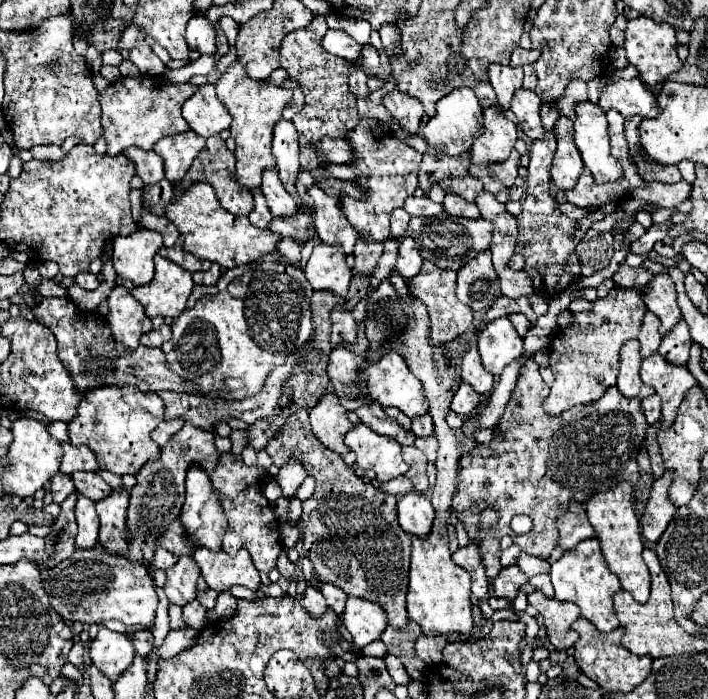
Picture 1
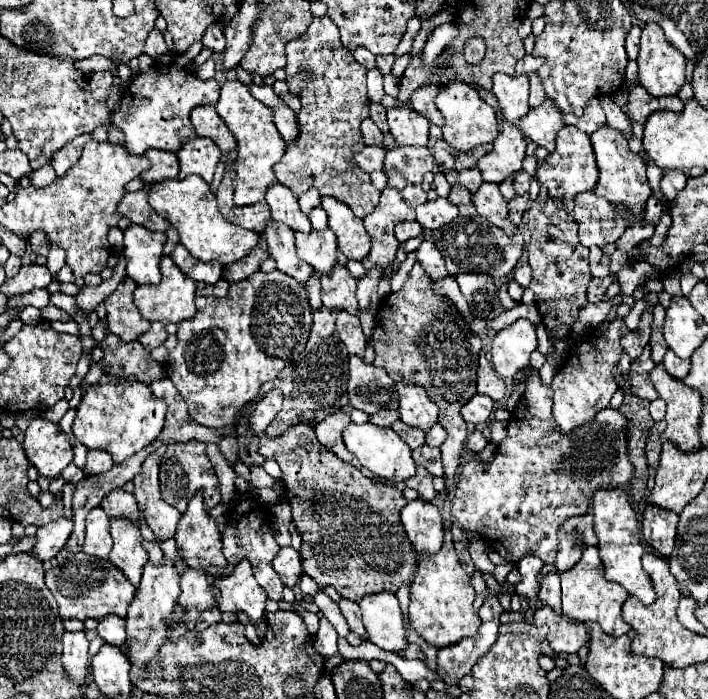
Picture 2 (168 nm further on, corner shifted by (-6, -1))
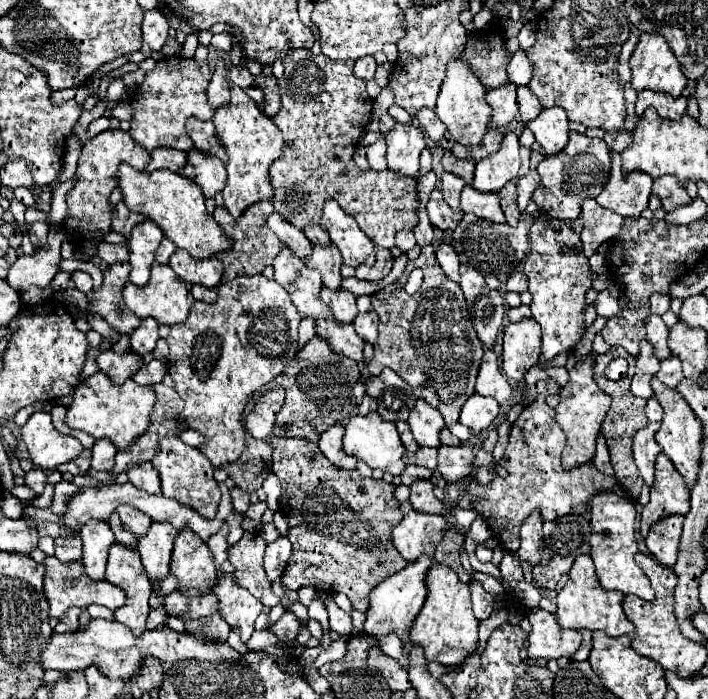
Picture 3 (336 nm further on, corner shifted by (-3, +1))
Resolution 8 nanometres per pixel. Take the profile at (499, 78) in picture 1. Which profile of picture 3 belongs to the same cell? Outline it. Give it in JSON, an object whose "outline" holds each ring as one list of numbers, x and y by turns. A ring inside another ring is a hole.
{"outline":[[511,82,487,90,487,104,493,108,493,116,489,126,491,128,505,128,509,126,517,116,519,116,519,106,517,106,517,86]]}

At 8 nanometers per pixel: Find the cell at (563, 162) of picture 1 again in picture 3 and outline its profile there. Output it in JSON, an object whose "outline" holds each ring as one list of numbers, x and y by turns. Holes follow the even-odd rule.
{"outline":[[579,132,569,134,569,144,555,156,545,156,545,160,537,166,541,184,533,192,533,200,539,206,539,210,547,212,553,218,561,220,575,220,581,212,581,202,585,198,595,198,607,178,609,178,609,148,601,138,589,138]]}

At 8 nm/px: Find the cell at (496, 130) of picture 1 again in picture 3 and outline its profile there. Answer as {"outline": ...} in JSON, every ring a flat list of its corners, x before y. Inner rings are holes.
{"outline":[[507,132,501,140,501,148,475,164,473,188,479,192,499,192,511,178,517,176,521,166,519,140,515,132]]}

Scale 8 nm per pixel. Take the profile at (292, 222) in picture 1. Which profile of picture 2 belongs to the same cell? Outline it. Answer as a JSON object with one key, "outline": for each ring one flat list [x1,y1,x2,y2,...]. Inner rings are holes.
{"outline":[[330,228,324,232,312,230,310,236,300,236,300,232,296,232,296,248,298,248,298,256,304,262,308,262,310,266,314,266,318,272,326,276,332,274,336,266,338,244]]}

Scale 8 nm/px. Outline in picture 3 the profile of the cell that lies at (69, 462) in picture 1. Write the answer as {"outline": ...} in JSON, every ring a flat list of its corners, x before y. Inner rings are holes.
{"outline":[[105,438,97,440,93,444,91,452,93,452,93,458,91,458,91,468,93,470,105,470,105,472,109,472,113,468,113,458,117,454,117,448,109,440,105,440]]}

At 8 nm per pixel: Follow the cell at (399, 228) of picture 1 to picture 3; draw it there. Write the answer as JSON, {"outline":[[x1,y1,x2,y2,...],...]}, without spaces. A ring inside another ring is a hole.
{"outline":[[409,230,409,232,397,232,395,234,395,246,401,250,401,252,407,252,407,250,411,250,413,246,415,246,415,236,413,236,413,232]]}

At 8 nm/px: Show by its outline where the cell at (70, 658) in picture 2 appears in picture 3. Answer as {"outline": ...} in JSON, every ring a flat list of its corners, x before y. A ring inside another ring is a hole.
{"outline":[[71,608,71,610,59,620,59,624,55,626,55,632,57,632,57,634,61,634,61,632,75,632,75,628,79,628,79,614,81,614,79,608]]}

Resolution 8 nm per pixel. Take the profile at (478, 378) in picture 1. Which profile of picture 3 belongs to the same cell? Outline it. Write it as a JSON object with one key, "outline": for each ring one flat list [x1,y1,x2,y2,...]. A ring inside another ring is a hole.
{"outline":[[485,350,485,354,483,354,483,362,479,366,479,376,477,376,477,394,491,396,499,404,505,404,511,396,509,380,499,370,497,356,493,350]]}

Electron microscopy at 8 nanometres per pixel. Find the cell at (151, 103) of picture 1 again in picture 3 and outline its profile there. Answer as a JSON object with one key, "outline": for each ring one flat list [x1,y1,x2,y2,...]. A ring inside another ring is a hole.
{"outline":[[181,56,161,58,155,66,155,72,145,74,143,84,131,98,133,118,129,134,137,144,145,146,145,150,155,150,159,146,175,148,187,152,193,148,193,142,185,130,185,120,189,116,197,116,199,120,211,120,213,108,207,102,207,86,211,80,211,70,207,64,197,64,195,60,187,60]]}

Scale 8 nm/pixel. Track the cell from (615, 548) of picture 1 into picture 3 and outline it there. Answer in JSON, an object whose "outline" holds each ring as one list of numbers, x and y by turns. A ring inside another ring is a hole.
{"outline":[[599,492,591,500,591,558,597,568,597,578,603,588,619,590,623,594,635,594,643,600,653,600,655,592,649,584,649,578,635,564,633,556,637,554,635,542,635,516,637,510,633,502,617,492]]}

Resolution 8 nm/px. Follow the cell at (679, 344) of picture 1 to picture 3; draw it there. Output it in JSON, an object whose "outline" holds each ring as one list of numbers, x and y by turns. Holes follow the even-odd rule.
{"outline":[[669,356,665,360,661,360,661,370,657,372,657,378,669,386,675,388,681,380,683,380,683,372,681,372,681,360,677,356]]}

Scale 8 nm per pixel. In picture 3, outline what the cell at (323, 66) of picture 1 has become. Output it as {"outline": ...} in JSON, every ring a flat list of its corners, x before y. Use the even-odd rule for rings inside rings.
{"outline":[[295,48,283,60,285,74,279,78,281,90,281,110,273,116,273,124,283,132,285,146,283,154,271,164,269,176,273,184,273,206,275,210,295,224,305,228,309,222,321,218,325,198,333,198,341,208,355,219,361,230,379,246,393,248,393,236,399,230,413,230,417,226,415,214,415,180,405,178,393,170,367,170,361,172,353,160,355,146,363,134,367,122,371,120,371,98,365,90,365,80,353,74,353,62,335,62,325,58,325,54,313,54,309,48]]}

